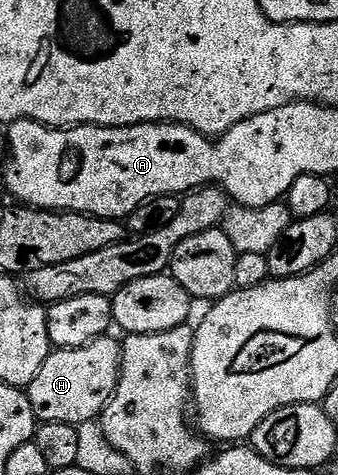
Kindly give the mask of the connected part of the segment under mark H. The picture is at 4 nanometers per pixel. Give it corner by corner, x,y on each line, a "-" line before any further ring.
111,335
99,337
93,343
76,349
55,349
45,359
45,363
41,363
41,371
37,371
37,379
33,379
33,383
25,390
36,418
40,422
69,423
78,427
86,421
96,420
102,414
113,395
115,384
119,382
121,345
118,340
114,341
113,337

